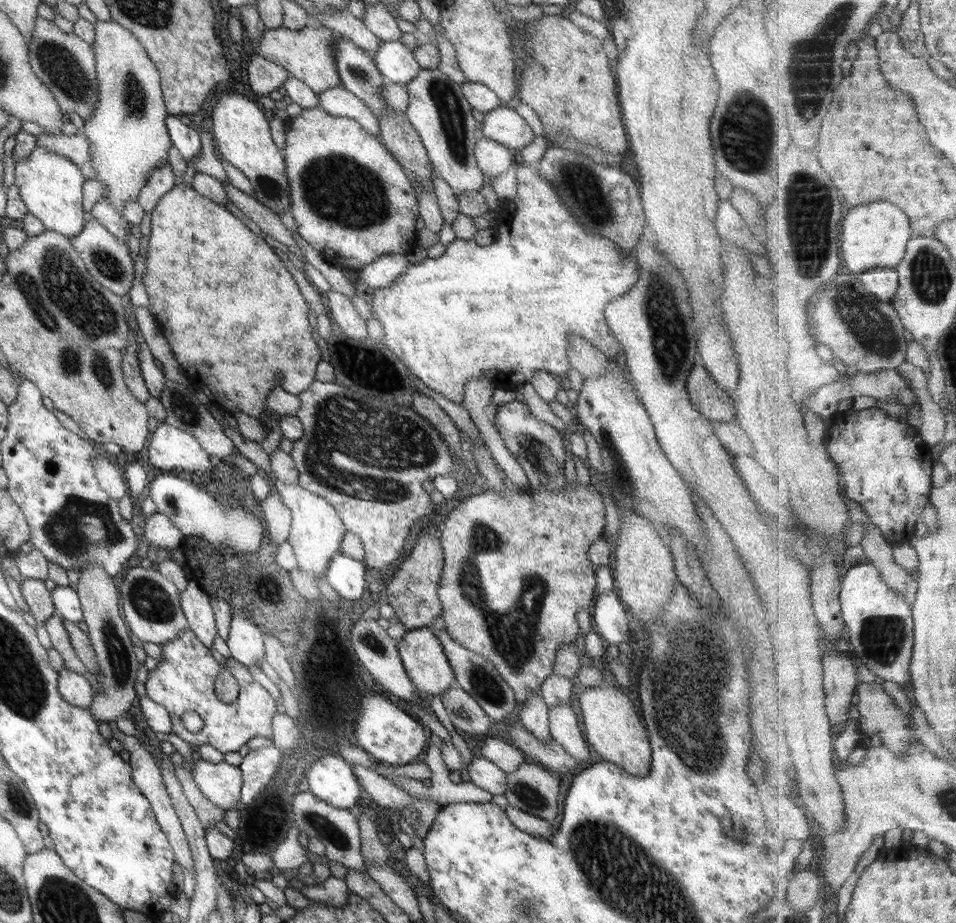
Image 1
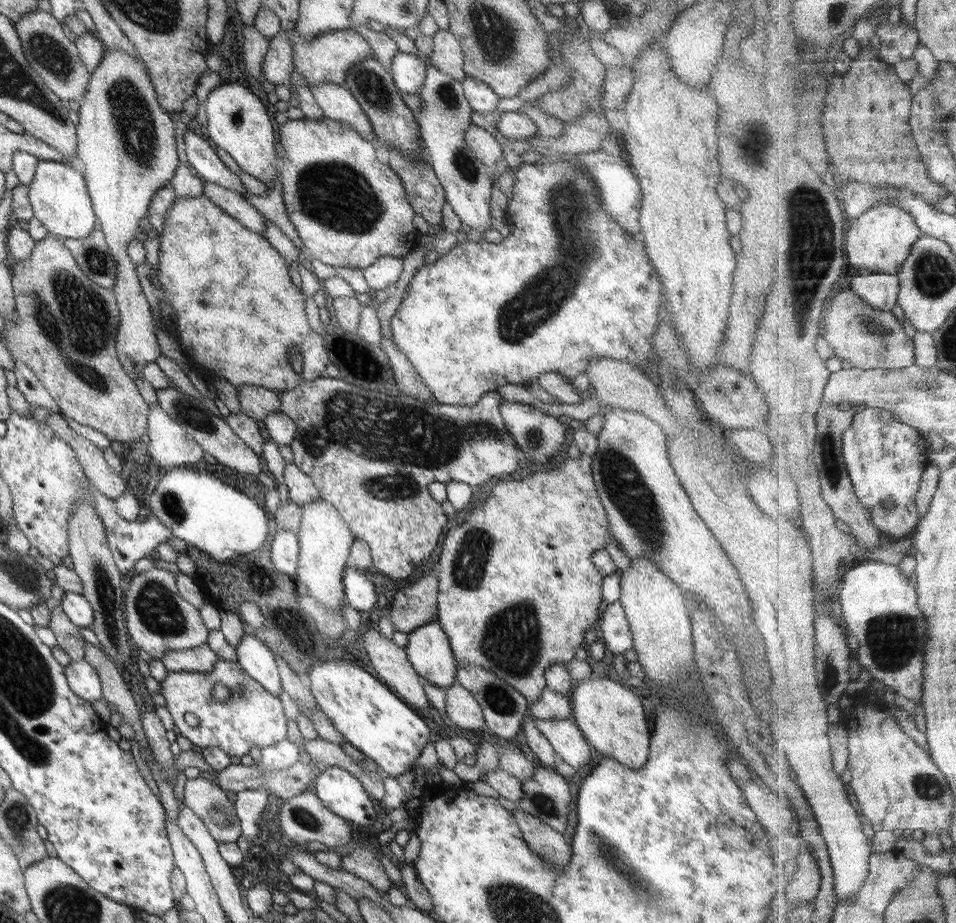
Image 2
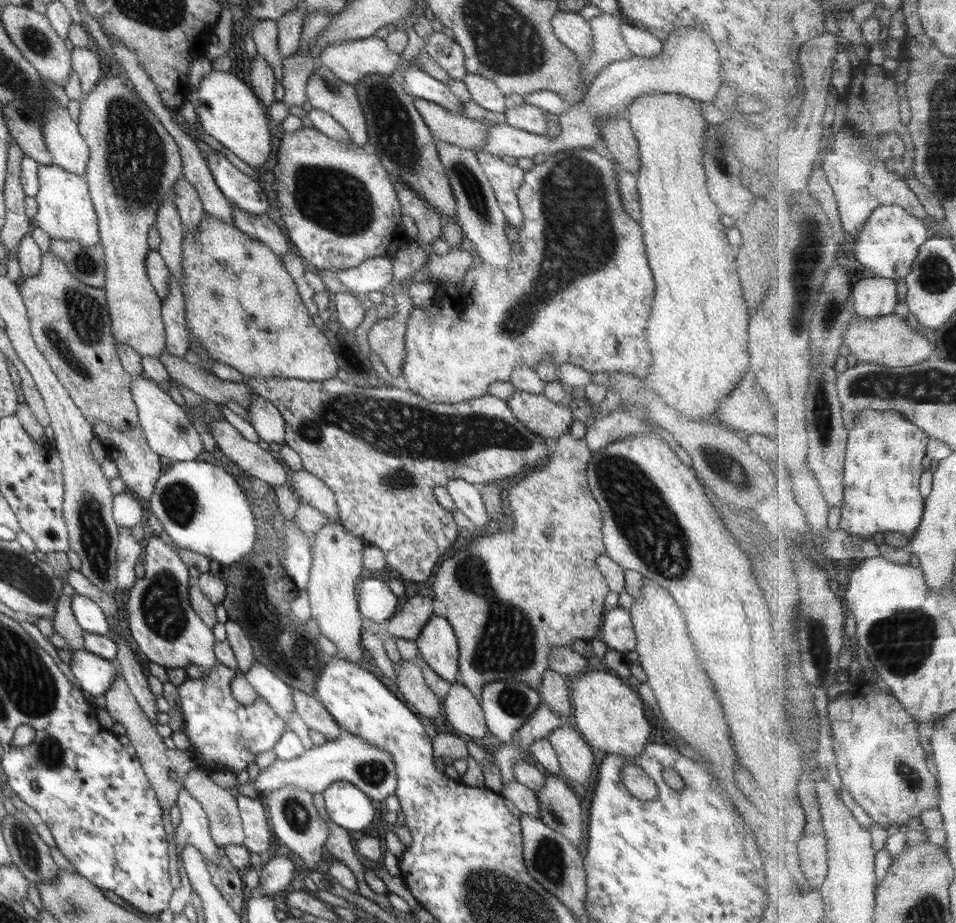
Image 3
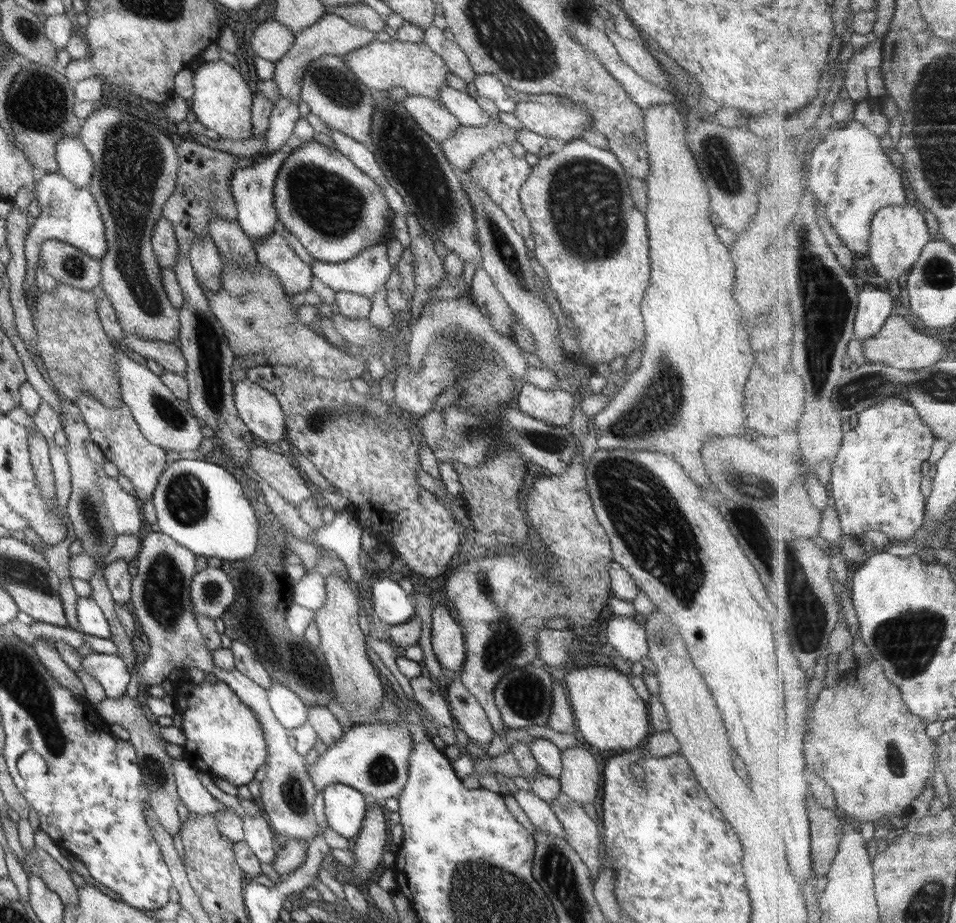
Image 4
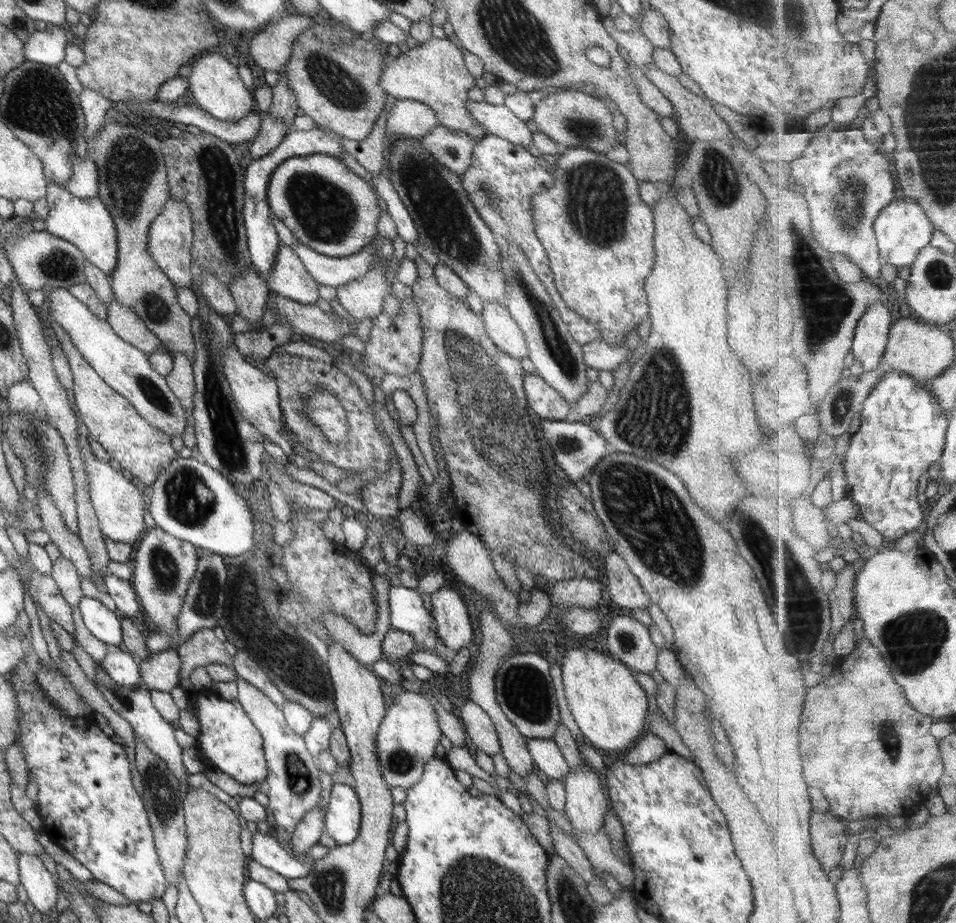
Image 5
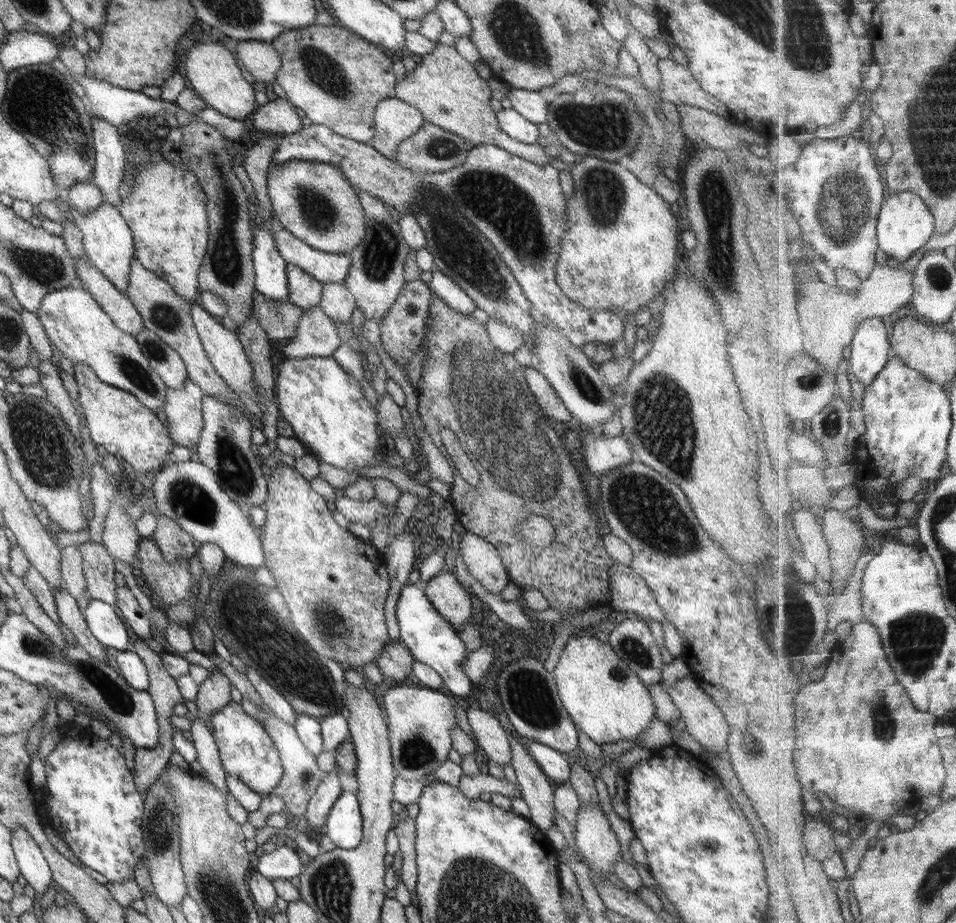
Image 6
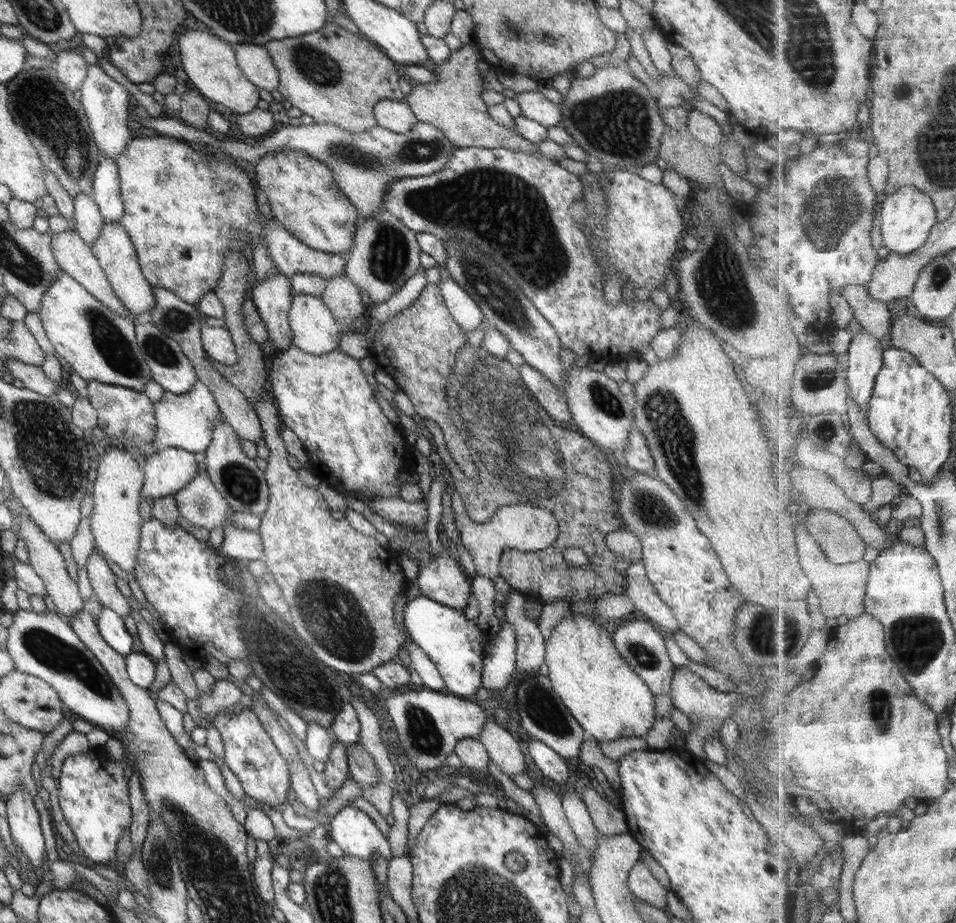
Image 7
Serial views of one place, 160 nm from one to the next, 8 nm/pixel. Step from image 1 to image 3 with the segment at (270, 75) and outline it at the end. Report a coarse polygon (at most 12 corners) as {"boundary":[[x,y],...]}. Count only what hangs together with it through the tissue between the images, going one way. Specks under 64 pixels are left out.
{"boundary":[[295,8],[276,21],[277,53],[294,55],[307,8]]}

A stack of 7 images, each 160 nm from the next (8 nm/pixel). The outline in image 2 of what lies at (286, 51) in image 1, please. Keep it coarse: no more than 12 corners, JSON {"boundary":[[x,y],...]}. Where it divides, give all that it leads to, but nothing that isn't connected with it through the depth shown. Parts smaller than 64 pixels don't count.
{"boundary":[[354,30],[311,40],[289,31],[293,72],[309,88],[343,86],[359,59],[373,59]]}

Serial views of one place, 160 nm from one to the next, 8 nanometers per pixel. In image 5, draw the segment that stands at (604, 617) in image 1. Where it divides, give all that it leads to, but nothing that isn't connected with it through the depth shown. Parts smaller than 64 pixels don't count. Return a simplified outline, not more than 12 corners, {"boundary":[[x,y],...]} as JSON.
{"boundary":[[616,612],[605,632],[607,654],[650,676],[658,649],[648,628]]}

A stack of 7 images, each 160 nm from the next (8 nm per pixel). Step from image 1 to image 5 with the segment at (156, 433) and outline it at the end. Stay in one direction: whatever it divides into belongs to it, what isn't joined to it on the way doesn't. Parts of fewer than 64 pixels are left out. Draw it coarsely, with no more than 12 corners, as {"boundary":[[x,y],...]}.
{"boundary":[[66,289],[48,314],[149,426],[183,437],[184,408],[140,350]]}

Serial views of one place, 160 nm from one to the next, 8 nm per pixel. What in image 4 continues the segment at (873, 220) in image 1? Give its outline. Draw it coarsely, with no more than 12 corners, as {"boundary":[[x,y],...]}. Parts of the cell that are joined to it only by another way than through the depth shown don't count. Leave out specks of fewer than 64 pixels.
{"boundary":[[919,205],[872,220],[869,258],[883,278],[908,274],[931,242]]}

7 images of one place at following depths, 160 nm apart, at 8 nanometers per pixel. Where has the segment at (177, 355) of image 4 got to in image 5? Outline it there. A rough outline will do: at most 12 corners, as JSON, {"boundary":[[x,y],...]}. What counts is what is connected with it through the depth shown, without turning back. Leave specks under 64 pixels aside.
{"boundary":[[114,298],[106,323],[145,356],[164,350],[160,340]]}

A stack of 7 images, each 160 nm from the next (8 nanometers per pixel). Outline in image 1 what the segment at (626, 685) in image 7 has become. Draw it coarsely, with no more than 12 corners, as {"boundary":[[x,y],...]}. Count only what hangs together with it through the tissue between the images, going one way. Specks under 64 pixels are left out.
{"boundary":[[615,688],[579,693],[590,748],[642,778],[652,752],[635,706]]}

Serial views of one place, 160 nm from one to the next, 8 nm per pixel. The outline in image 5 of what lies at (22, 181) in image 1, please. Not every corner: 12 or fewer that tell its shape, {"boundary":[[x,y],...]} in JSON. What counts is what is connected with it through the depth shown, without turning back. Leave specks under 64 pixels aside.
{"boundary":[[47,183],[44,231],[105,276],[116,263],[112,218],[98,197]]}

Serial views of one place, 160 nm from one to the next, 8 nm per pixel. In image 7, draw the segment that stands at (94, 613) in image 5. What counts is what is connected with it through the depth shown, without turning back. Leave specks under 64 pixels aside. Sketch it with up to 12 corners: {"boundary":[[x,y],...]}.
{"boundary":[[100,606],[96,616],[101,639],[121,656],[132,639],[122,618]]}

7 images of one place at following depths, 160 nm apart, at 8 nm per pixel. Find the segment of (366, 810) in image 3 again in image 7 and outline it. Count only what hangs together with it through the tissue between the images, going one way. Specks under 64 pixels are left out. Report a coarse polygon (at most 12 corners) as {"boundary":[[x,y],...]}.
{"boundary":[[344,804],[327,824],[345,855],[391,858],[363,811]]}

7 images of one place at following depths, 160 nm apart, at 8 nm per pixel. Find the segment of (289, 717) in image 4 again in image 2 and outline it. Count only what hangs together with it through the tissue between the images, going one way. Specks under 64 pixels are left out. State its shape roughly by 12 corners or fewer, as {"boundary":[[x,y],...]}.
{"boundary":[[244,633],[234,651],[239,666],[277,697],[280,676],[273,653]]}

